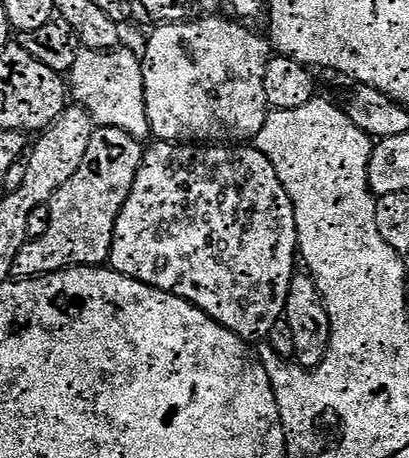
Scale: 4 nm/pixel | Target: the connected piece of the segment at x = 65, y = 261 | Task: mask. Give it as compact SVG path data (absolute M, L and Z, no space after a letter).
M113 126L94 128L79 171L53 194L53 218L45 234L26 241L17 256L16 268L22 278L58 273L70 267L101 267L108 262L117 220L133 190L141 162L145 160L147 149L141 144L125 130Z

